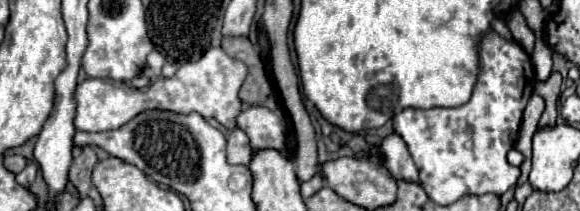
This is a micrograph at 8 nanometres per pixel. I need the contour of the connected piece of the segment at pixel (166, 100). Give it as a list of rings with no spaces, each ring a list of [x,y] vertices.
[[[219,46],[207,50],[197,62],[183,64],[173,78],[155,80],[153,84],[147,86],[147,90],[137,90],[123,82],[87,78],[75,90],[75,98],[77,98],[75,128],[85,132],[107,132],[121,128],[139,112],[167,110],[167,112],[179,112],[183,116],[197,112],[205,120],[215,118],[227,130],[235,130],[235,118],[241,112],[241,100],[237,92],[245,80],[245,74],[247,74],[245,64],[227,56],[225,50]]]

